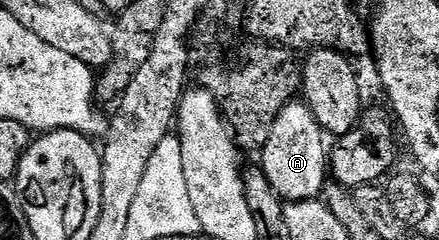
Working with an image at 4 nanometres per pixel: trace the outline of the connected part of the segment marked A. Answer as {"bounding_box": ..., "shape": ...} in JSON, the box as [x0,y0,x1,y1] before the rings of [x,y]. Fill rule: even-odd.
{"bounding_box":[260,102,328,202],"shape":[[[287,102],[276,114],[269,132],[266,133],[266,141],[260,151],[260,167],[262,173],[268,178],[272,190],[279,198],[286,202],[295,200],[313,200],[323,195],[328,183],[328,143],[318,119],[312,114],[310,107],[305,102]]]}

